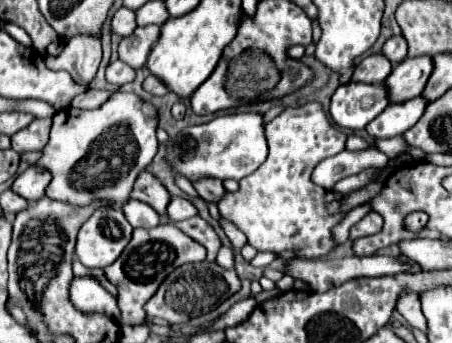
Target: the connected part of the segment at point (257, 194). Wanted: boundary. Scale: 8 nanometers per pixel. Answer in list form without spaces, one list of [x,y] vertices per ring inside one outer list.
[[[319,102],[287,108],[267,124],[265,134],[269,142],[267,160],[239,182],[237,192],[219,200],[221,216],[229,218],[257,250],[275,254],[291,250],[297,258],[327,256],[337,246],[331,230],[345,218],[341,212],[345,196],[313,184],[311,172],[321,160],[344,150],[347,135],[327,120]]]

